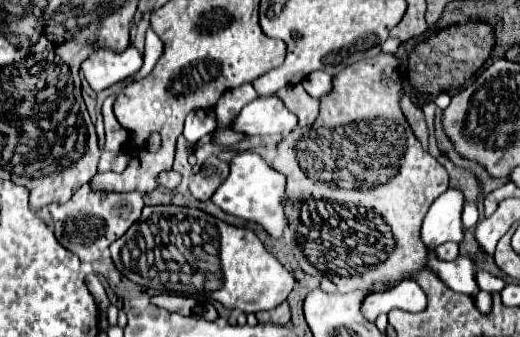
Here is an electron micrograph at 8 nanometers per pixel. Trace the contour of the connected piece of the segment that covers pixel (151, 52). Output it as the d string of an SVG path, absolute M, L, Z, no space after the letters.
M148 27L148 31L146 31L146 47L144 47L144 69L140 69L140 73L134 76L134 81L146 77L156 67L158 59L162 57L162 53L164 53L162 39L154 33L152 27Z

